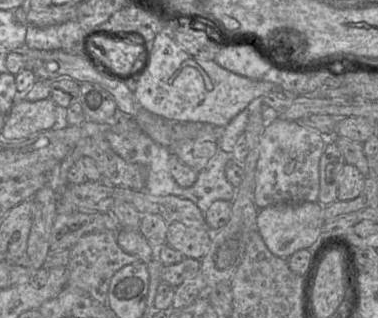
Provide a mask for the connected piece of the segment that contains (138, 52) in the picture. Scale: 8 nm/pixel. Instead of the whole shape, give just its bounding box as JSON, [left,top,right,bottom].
[89,35,149,73]

